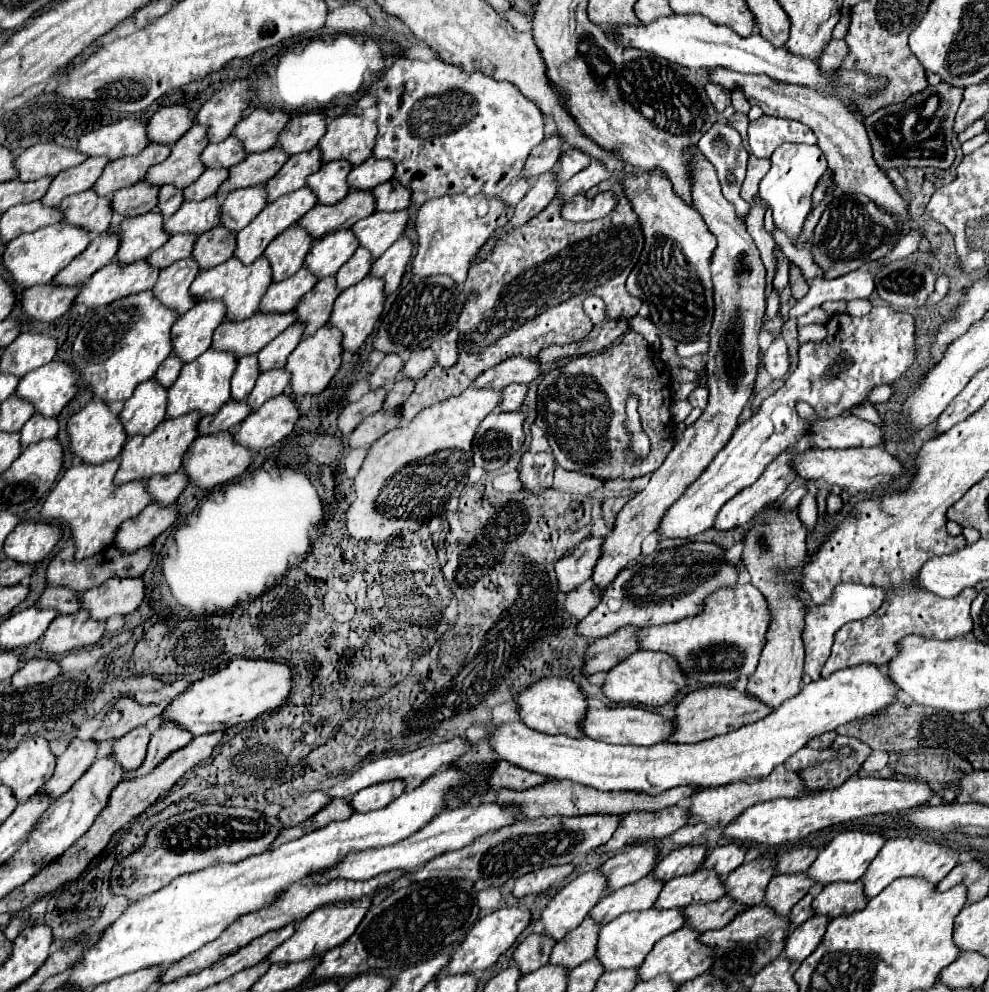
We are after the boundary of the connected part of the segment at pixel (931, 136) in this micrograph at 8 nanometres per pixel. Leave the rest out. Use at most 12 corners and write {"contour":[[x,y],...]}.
{"contour":[[928,86],[864,118],[882,170],[946,170],[964,88]]}

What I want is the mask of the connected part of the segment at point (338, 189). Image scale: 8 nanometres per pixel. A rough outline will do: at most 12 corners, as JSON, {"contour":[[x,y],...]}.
{"contour":[[326,162],[308,176],[320,204],[336,204],[350,192],[352,164]]}

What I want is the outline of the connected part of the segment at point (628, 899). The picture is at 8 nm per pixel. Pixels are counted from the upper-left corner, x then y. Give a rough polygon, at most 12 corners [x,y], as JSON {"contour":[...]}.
{"contour":[[656,876],[606,894],[590,916],[608,924],[630,910],[654,906],[662,882]]}

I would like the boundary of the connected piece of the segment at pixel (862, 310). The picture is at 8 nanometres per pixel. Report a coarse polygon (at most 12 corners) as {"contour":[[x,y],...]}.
{"contour":[[850,300],[846,308],[850,316],[870,314],[868,300]]}

